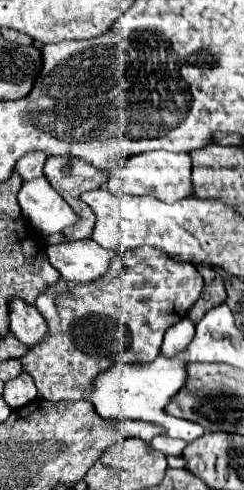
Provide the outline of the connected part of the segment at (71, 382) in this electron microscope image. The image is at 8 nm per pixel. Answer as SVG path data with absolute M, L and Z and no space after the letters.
M149 247L121 251L111 261L109 271L101 279L91 283L69 283L65 279L59 279L53 287L39 293L35 305L45 317L49 333L39 345L29 349L29 353L21 357L23 369L33 377L41 399L47 401L87 399L93 379L101 371L107 371L109 365L115 365L119 361L153 361L153 357L157 357L161 351L165 329L175 325L179 317L185 317L187 309L201 295L201 289L203 289L203 277L199 275L193 263L169 261L165 253Z

